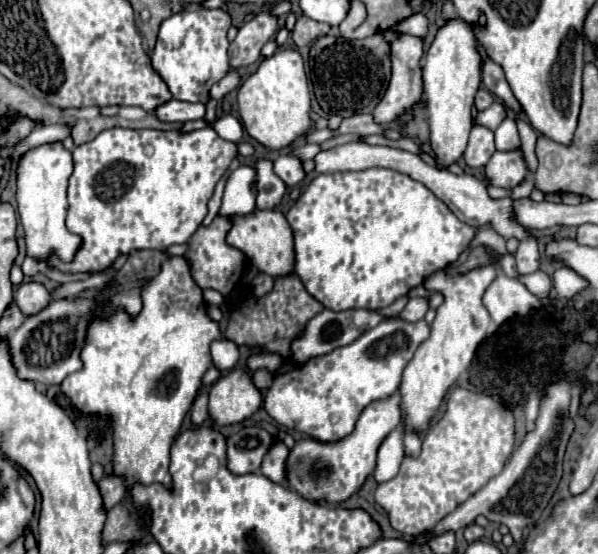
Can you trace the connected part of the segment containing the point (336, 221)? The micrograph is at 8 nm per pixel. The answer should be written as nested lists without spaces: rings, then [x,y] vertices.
[[[369,168],[361,172],[333,172],[333,174],[319,174],[307,190],[299,196],[299,200],[293,204],[293,208],[287,212],[287,222],[293,230],[293,240],[295,240],[295,274],[301,278],[303,286],[307,292],[317,298],[325,308],[329,310],[349,310],[349,308],[369,308],[369,310],[379,310],[389,304],[393,304],[397,298],[405,296],[411,288],[419,286],[425,282],[427,276],[431,276],[437,270],[443,270],[447,264],[455,262],[459,254],[469,246],[469,242],[475,236],[475,228],[469,224],[463,224],[431,190],[427,190],[423,184],[411,180],[409,176],[403,176],[395,170],[389,168]]]

